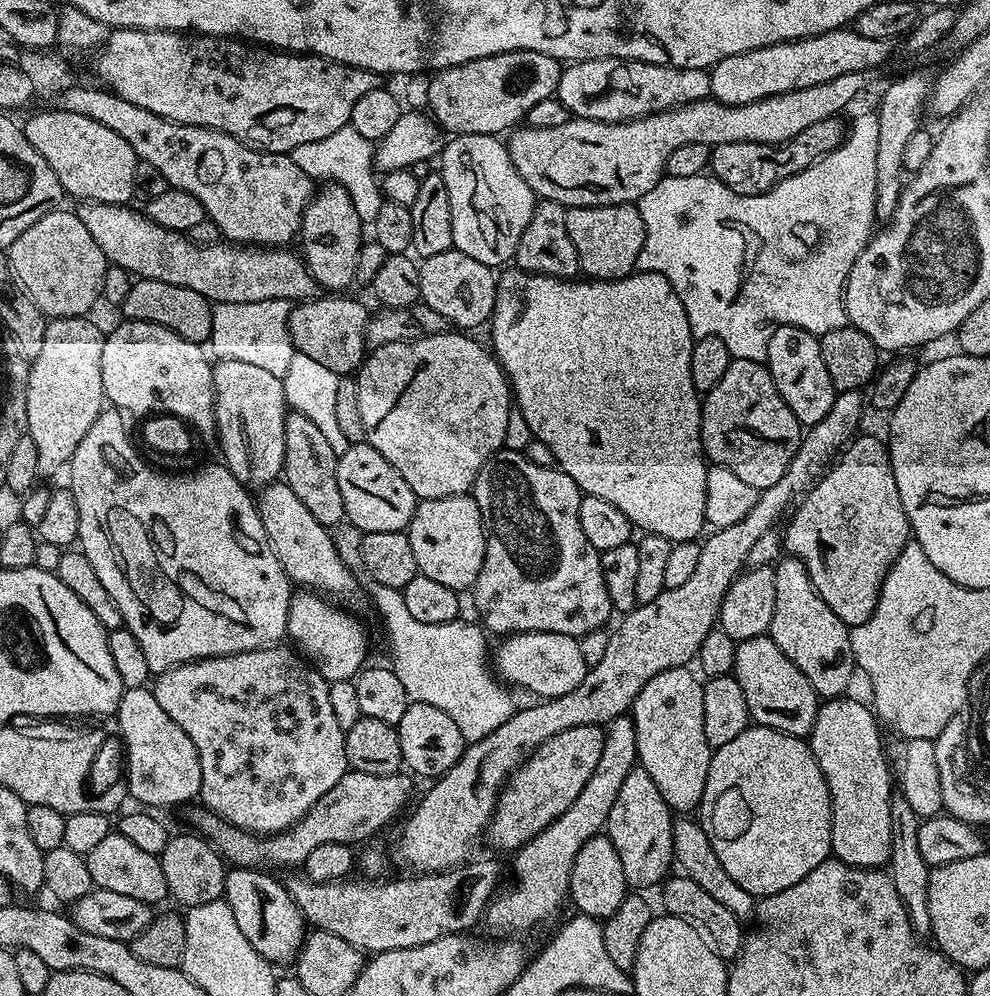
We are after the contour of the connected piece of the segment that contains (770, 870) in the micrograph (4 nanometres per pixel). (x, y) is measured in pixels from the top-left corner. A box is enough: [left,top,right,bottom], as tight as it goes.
[698,726,832,898]

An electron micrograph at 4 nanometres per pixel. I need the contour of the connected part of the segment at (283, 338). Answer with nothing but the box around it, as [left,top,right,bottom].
[211,300,294,378]

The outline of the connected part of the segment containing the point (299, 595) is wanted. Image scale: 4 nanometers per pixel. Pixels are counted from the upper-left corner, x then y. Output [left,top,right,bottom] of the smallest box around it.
[287,590,368,682]

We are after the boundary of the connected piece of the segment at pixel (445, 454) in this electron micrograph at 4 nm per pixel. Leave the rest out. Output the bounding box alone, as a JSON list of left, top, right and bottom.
[354,330,514,501]

